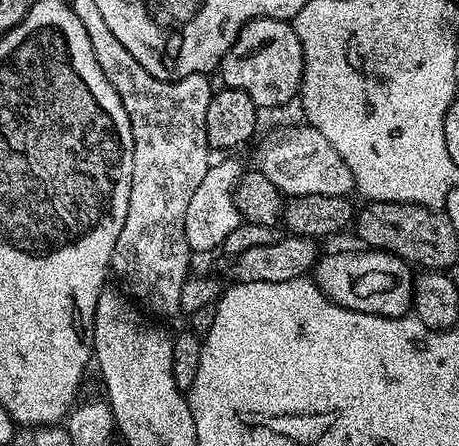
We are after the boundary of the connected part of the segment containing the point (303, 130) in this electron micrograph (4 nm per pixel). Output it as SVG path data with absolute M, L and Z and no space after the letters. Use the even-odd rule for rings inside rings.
M306 123L273 130L259 145L257 169L288 198L305 195L347 197L355 189L353 171L345 167L345 159L333 151L333 143L329 143L321 131Z

